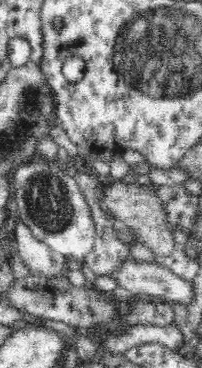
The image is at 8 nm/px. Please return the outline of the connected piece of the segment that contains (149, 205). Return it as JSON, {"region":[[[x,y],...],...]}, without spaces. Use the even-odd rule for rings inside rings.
{"region":[[[110,181],[103,193],[103,205],[112,213],[118,225],[126,225],[156,255],[168,256],[174,249],[174,236],[164,200],[159,195],[160,186],[149,184],[126,184],[121,181]]]}

